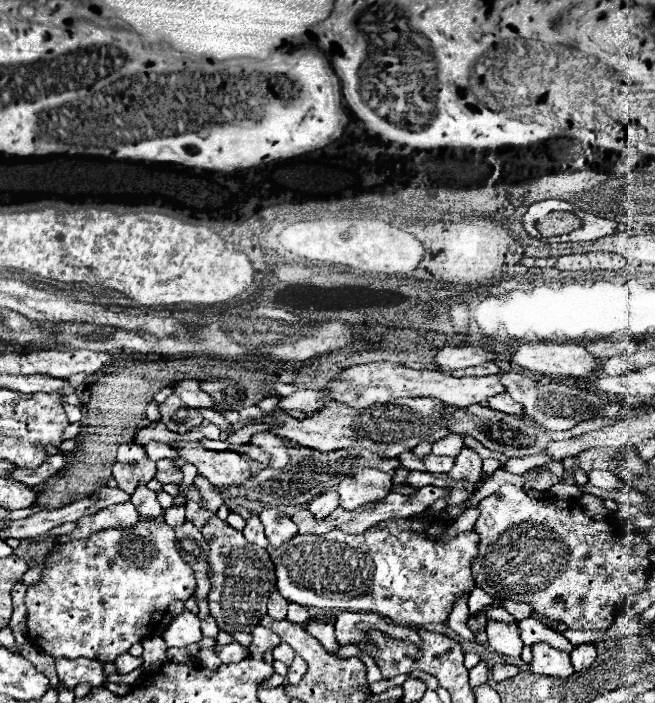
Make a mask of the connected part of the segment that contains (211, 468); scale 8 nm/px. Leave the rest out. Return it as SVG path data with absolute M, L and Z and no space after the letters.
M172 442L180 450L180 456L198 468L198 472L208 478L214 486L232 488L246 484L252 478L252 466L236 452L216 452L206 450L196 442Z

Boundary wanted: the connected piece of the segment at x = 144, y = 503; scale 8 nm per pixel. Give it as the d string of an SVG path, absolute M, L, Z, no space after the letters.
M140 484L140 486L134 490L134 494L132 494L130 500L132 500L132 504L136 506L136 510L138 510L140 516L156 518L156 516L162 514L162 508L160 508L160 504L158 504L158 500L156 500L156 492L150 490L146 484Z

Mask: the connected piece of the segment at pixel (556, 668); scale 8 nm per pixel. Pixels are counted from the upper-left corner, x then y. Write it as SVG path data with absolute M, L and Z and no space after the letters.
M534 644L532 658L534 660L530 662L530 670L536 674L568 678L574 672L574 668L570 664L570 656L562 650L548 646L548 644Z

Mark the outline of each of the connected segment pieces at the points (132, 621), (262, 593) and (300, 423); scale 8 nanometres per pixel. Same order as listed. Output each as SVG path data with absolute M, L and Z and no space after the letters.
M140 518L132 528L106 528L94 532L88 540L54 544L44 558L42 580L30 586L24 598L28 608L28 640L52 658L84 656L114 662L132 644L144 640L158 628L154 618L164 616L172 600L188 600L194 586L194 572L176 550L174 528L162 520Z
M212 516L206 526L202 528L202 534L210 546L208 562L210 562L210 580L212 590L208 594L210 614L218 622L220 630L230 632L242 648L248 648L250 644L250 630L262 620L266 614L266 602L270 592L276 590L276 576L274 576L274 564L270 560L268 550L250 544L242 532L236 532L234 528L228 528L226 522Z
M434 398L390 400L388 404L372 404L370 408L362 408L362 410L352 408L348 404L340 404L340 402L328 402L314 416L298 420L298 418L292 418L282 408L276 408L272 414L268 414L256 404L248 406L248 408L242 408L242 410L232 410L230 407L226 407L224 410L222 404L216 404L212 407L213 410L226 416L226 420L230 424L238 424L238 422L242 422L244 426L248 426L248 424L266 424L268 432L272 432L276 436L290 438L290 440L294 440L302 446L316 448L320 452L362 446L362 448L366 448L370 452L376 452L380 456L386 456L386 458L396 458L398 454L402 454L404 450L414 448L422 440L436 442L436 440L440 440L448 434L448 430L444 426L444 420L442 420L444 416L440 416L440 412L436 414L434 408L438 408L438 400L434 400Z

